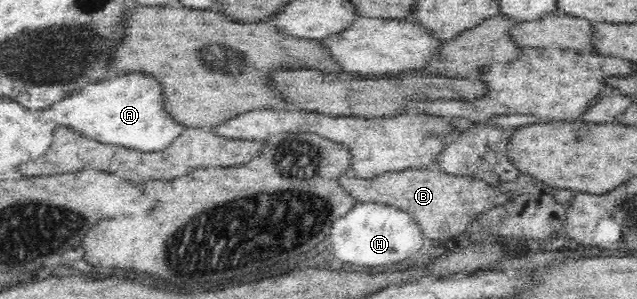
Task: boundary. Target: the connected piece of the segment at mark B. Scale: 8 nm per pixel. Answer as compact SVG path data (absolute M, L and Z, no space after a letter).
M409 168L403 171L387 171L377 177L371 179L355 178L350 174L343 174L339 177L340 187L348 193L350 197L353 197L358 203L381 203L389 206L393 206L396 209L409 213L418 227L422 231L422 235L425 239L451 239L451 237L457 237L467 231L469 223L472 223L479 215L482 215L485 211L488 211L494 206L505 204L508 200L511 200L514 195L511 192L503 192L498 189L497 186L491 186L483 180L473 180L468 177L451 175L445 172L441 172L436 168Z

